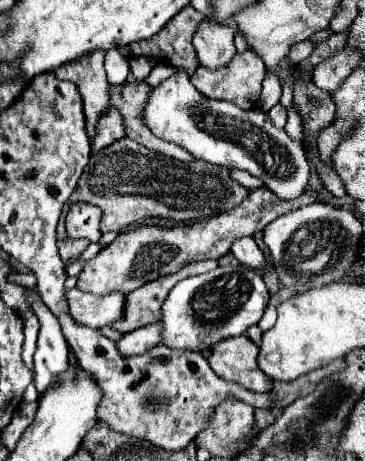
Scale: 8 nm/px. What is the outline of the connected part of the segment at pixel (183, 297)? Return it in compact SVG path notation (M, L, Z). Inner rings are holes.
M218 266L212 272L184 278L168 294L162 310L164 344L180 350L198 350L216 342L240 336L248 326L258 324L270 294L258 270L248 266Z

